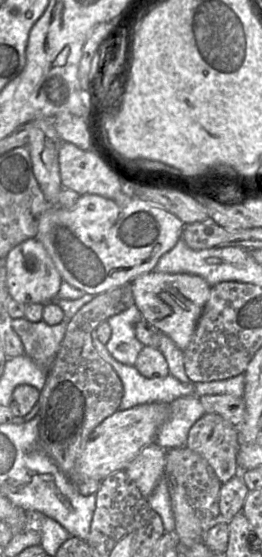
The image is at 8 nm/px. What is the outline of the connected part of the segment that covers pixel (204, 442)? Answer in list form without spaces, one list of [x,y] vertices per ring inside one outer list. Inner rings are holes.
[[[216,413],[204,414],[194,423],[185,446],[206,459],[221,484],[241,472],[237,464],[238,427]]]

